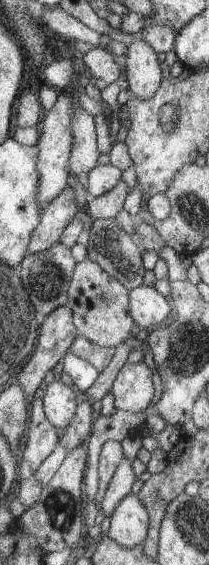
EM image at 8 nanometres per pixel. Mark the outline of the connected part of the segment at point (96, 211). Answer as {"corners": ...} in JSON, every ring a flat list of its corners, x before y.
{"corners":[[120,178,120,183,110,189,108,193,97,198,87,199,88,215,92,220,115,219,116,215,124,209,124,200,128,197,128,193,130,193,130,187]]}

